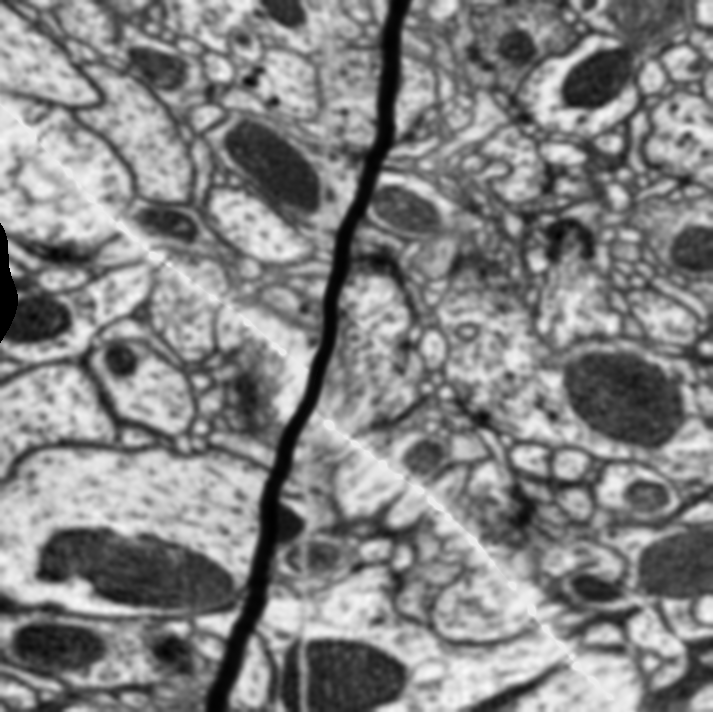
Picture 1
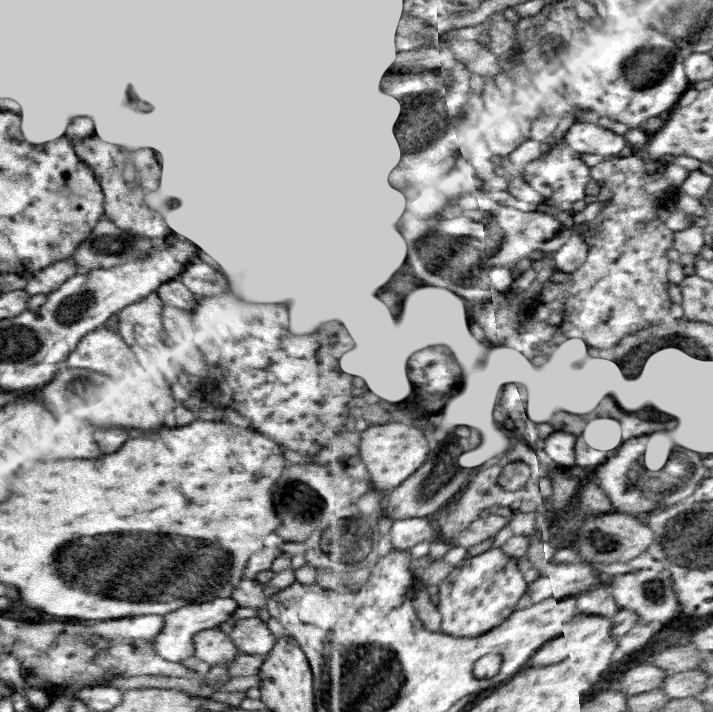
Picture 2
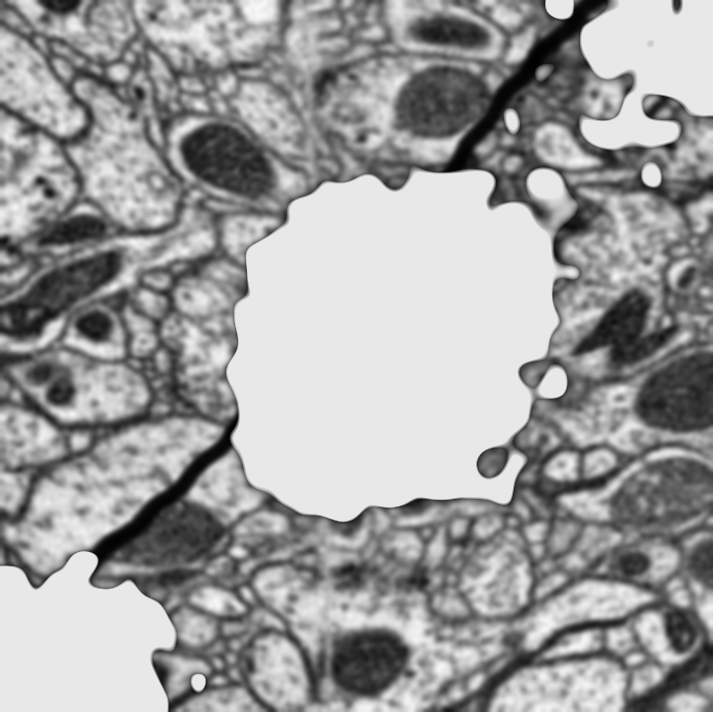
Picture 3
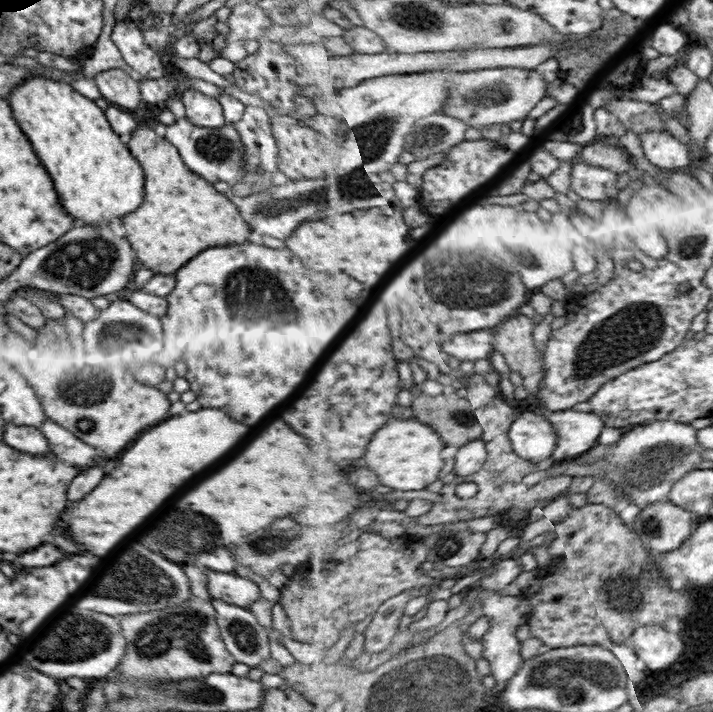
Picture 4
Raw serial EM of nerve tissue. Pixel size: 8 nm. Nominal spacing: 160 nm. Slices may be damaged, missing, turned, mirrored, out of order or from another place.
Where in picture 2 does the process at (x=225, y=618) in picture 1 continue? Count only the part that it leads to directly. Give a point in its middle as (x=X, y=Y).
(x=173, y=645)

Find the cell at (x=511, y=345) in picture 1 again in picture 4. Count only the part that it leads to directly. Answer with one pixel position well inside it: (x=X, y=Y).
(x=699, y=381)

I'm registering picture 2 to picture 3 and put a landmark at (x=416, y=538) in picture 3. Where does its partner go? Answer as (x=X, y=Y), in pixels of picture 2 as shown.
(x=412, y=560)

